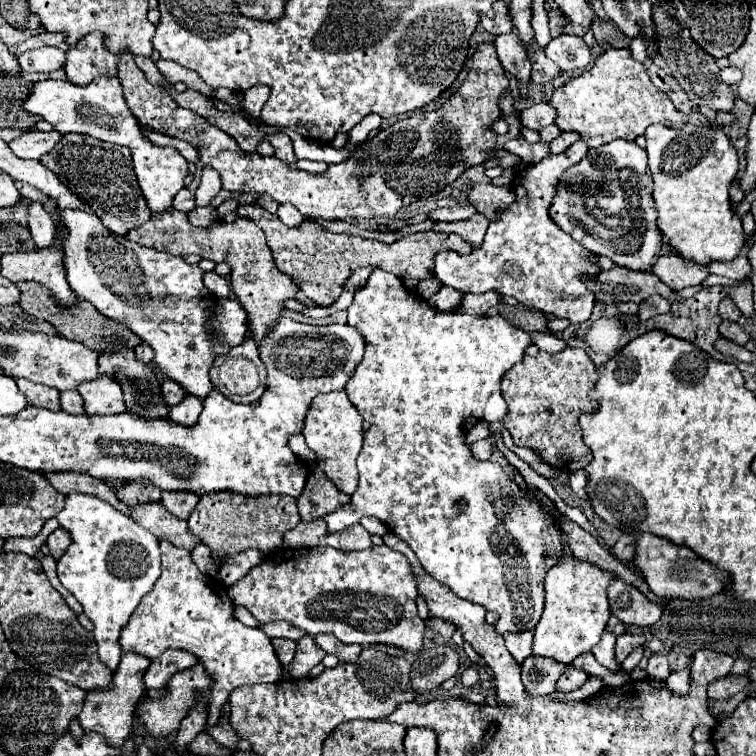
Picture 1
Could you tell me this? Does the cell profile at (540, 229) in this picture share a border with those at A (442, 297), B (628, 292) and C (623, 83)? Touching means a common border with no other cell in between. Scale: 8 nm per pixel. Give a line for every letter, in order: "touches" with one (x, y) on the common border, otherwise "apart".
A: touches (453, 287)
B: touches (588, 286)
C: touches (585, 143)

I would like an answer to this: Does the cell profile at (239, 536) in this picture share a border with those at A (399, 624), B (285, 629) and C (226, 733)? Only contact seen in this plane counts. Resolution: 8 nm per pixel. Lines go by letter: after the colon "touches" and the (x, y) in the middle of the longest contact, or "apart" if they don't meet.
A: touches (275, 551)
B: apart
C: apart

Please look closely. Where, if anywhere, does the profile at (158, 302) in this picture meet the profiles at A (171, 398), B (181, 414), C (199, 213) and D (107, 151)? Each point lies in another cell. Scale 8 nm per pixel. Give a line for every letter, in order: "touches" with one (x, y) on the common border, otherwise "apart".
A: touches (176, 382)
B: touches (194, 395)
C: apart
D: touches (107, 227)

